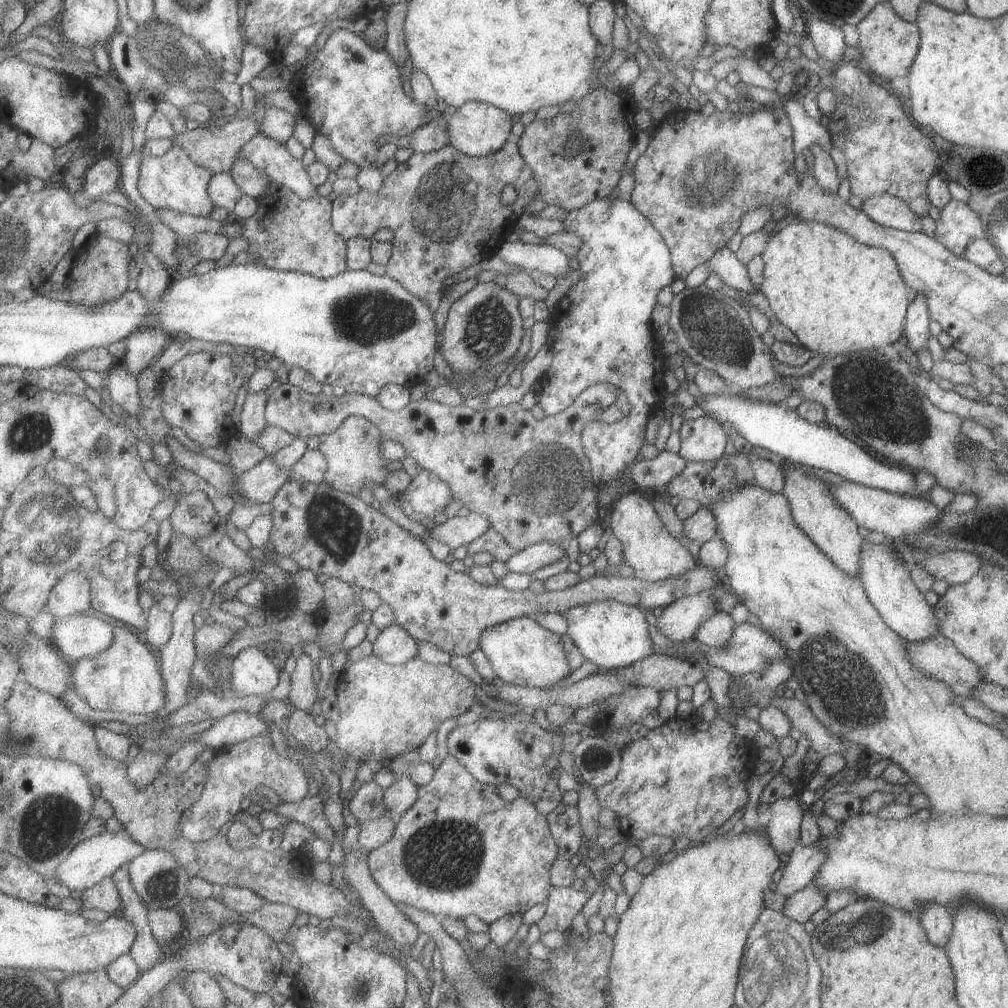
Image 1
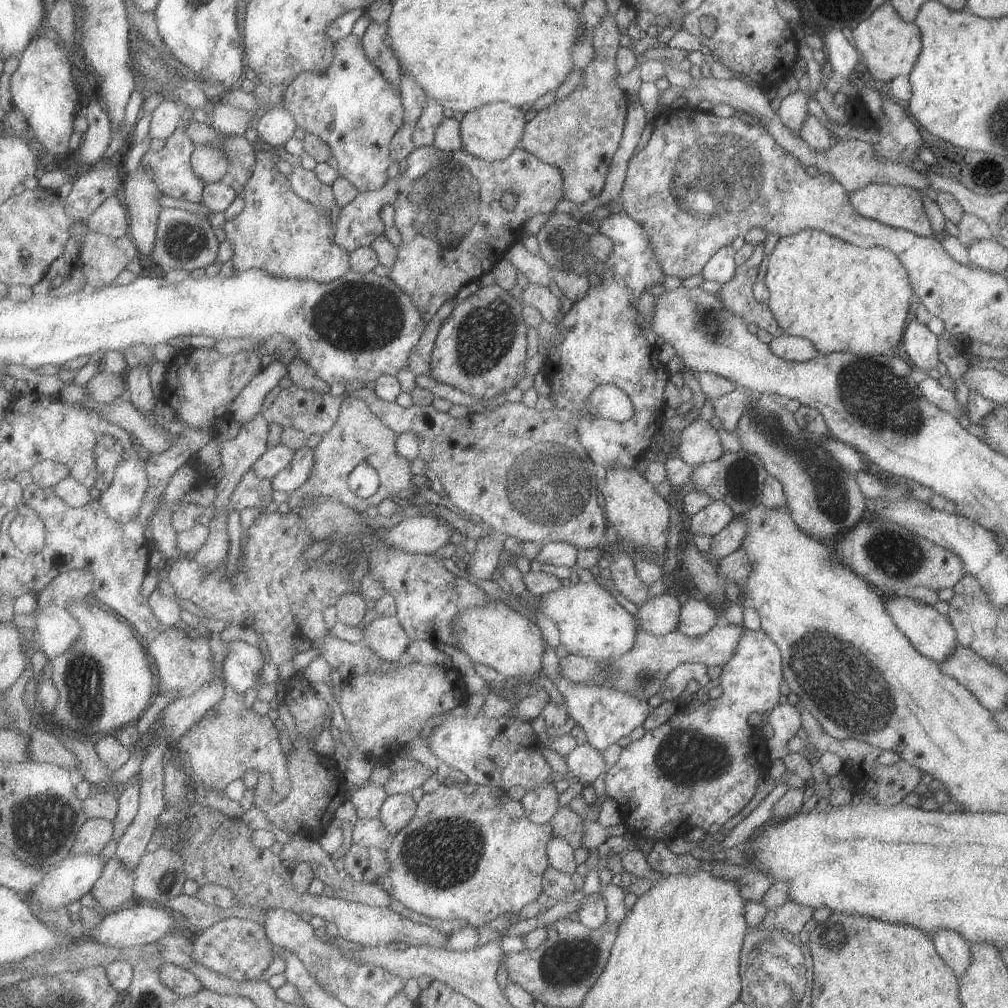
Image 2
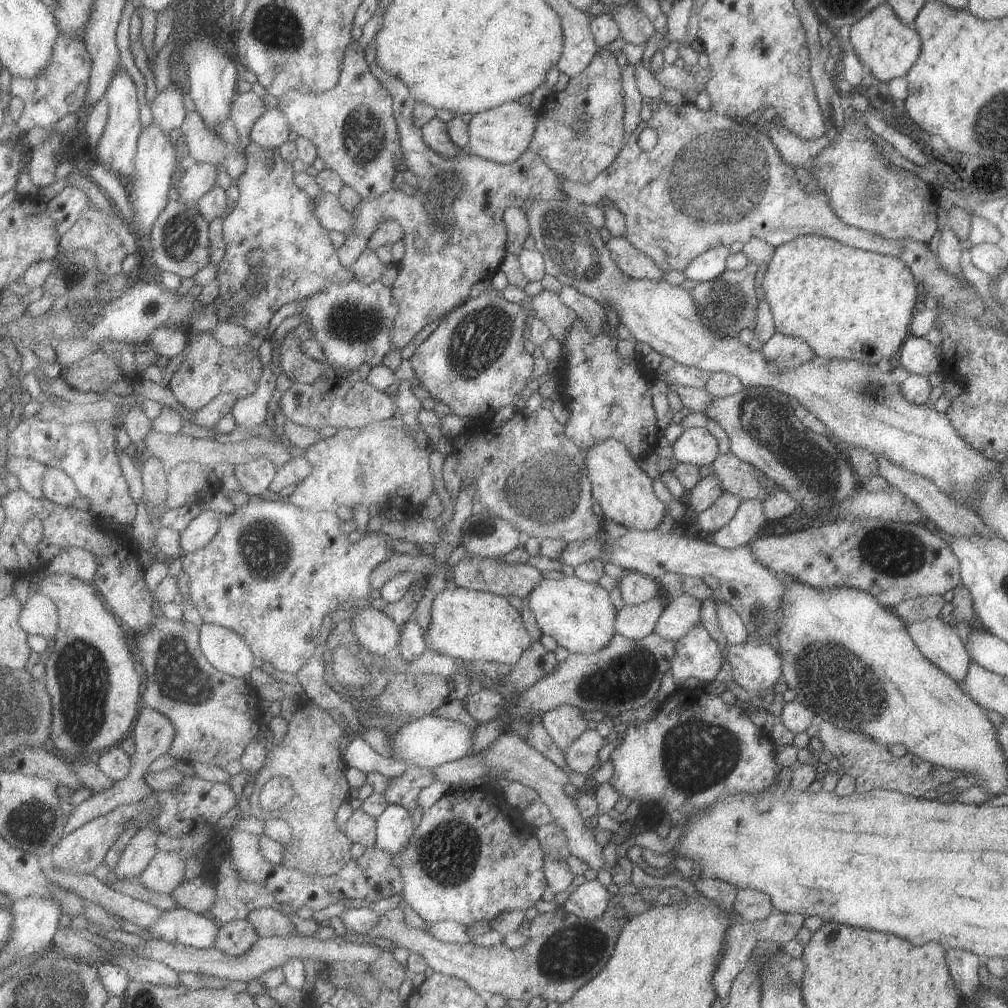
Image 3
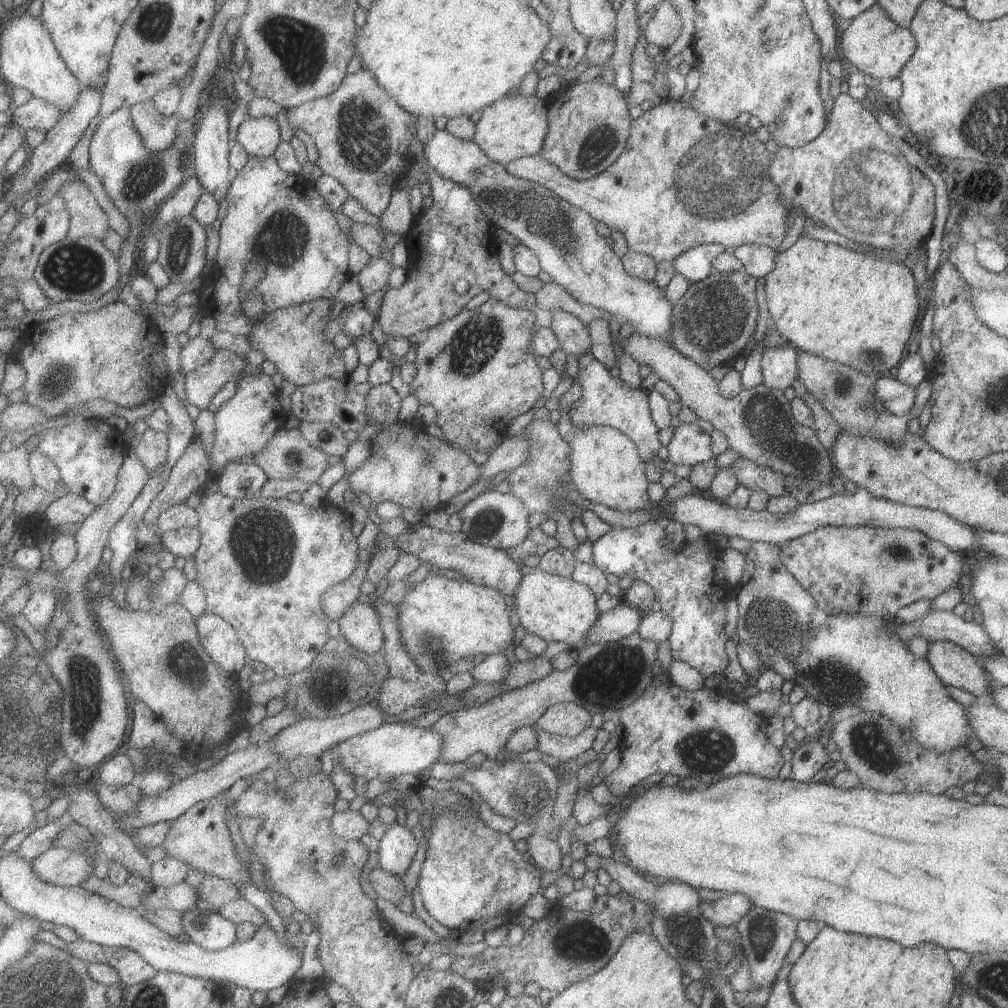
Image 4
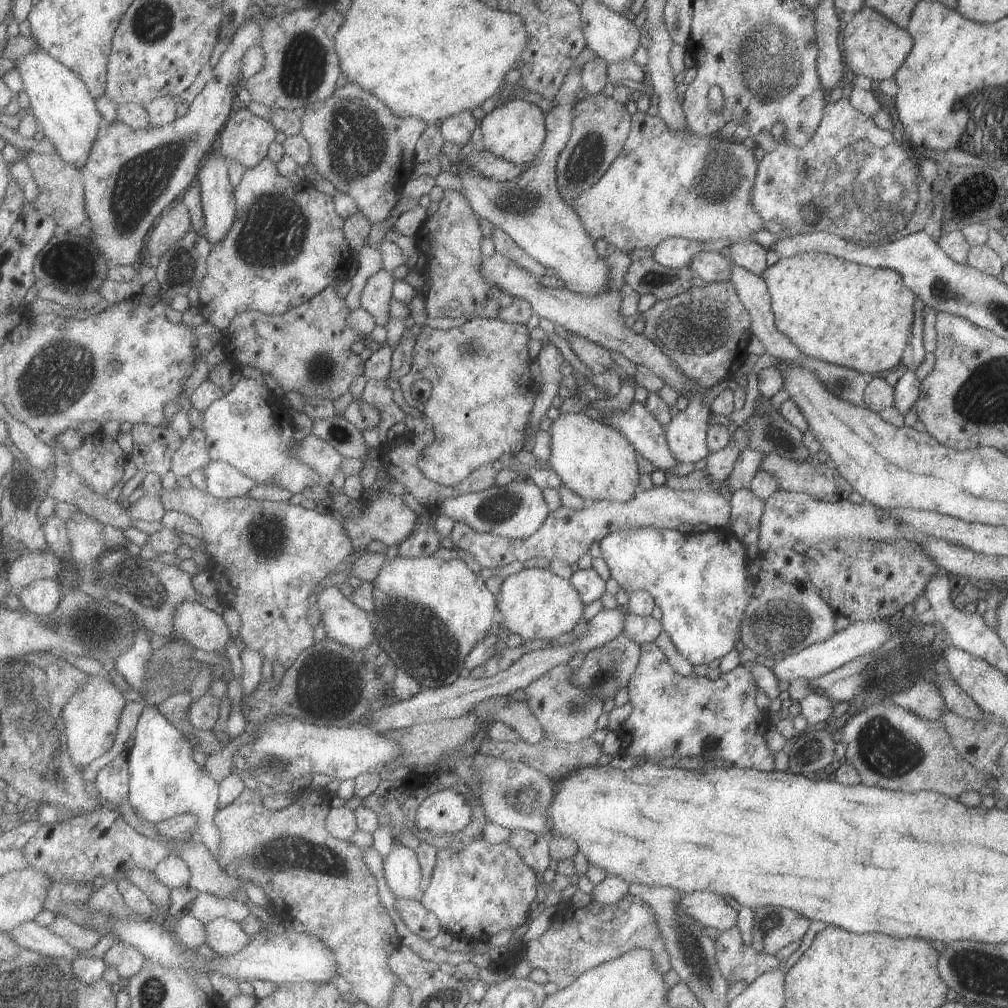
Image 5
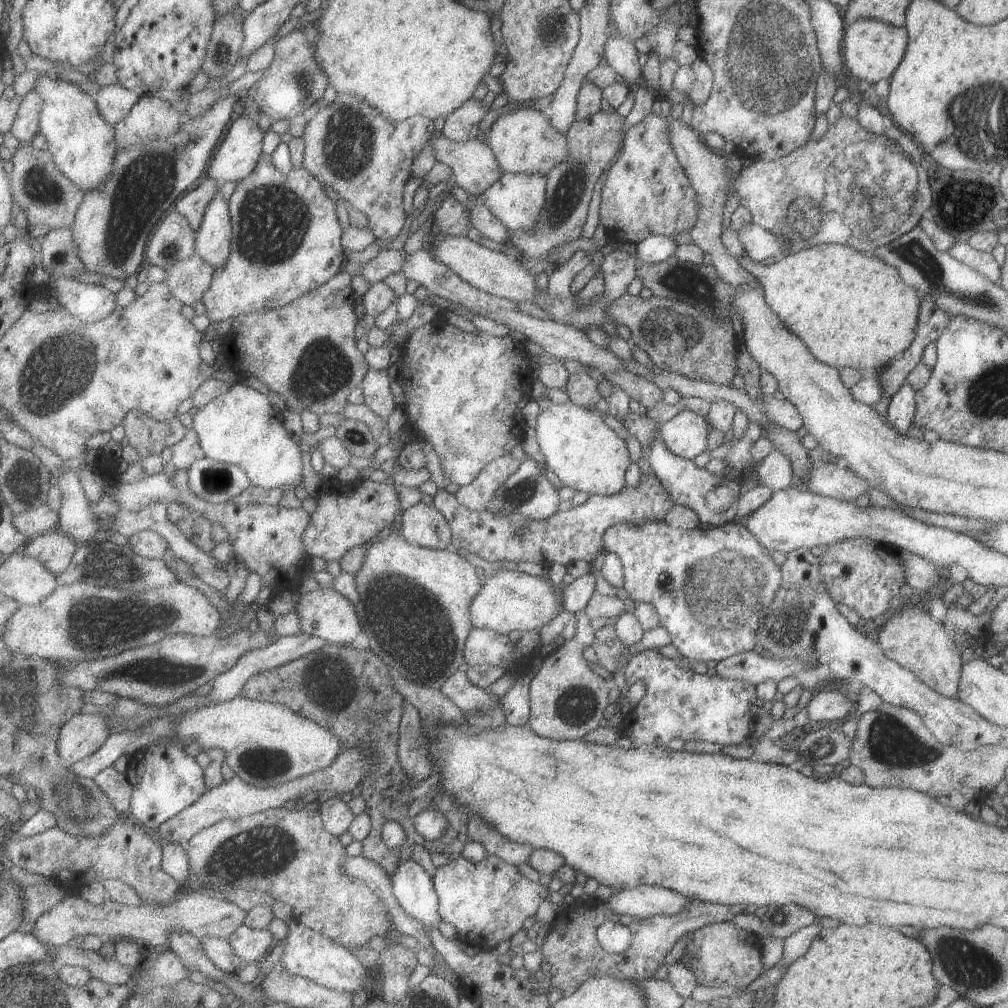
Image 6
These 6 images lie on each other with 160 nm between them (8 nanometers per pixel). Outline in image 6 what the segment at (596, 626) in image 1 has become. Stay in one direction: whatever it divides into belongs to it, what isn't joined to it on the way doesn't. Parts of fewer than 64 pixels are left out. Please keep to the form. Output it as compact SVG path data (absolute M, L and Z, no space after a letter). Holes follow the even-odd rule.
M505 569L491 572L491 576L484 581L482 589L470 606L474 626L491 629L499 634L507 634L514 629L520 634L529 630L538 631L543 624L549 622L563 609L563 604L555 598L553 590L557 590L557 585L550 586L547 582L525 572Z

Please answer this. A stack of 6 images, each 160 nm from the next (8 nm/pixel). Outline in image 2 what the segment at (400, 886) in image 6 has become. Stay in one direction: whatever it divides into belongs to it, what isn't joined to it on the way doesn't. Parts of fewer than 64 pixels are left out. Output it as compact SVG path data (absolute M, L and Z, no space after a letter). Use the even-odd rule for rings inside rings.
M411 793L389 795L383 805L380 819L393 837L401 832L418 813L418 803L413 800Z

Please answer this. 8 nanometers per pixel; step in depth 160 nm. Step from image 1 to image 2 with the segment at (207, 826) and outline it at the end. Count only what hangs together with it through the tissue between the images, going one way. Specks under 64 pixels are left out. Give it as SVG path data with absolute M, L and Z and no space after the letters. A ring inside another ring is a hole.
M223 674L225 684L224 699L213 709L205 713L194 727L191 727L172 748L175 752L186 755L187 767L203 782L205 788L215 787L223 791L233 780L242 778L247 770L255 770L258 774L269 771L273 778L272 794L268 802L278 805L287 800L294 787L290 776L286 754L279 742L281 730L275 728L274 720L267 715L259 715L255 710L247 708L246 697L236 691Z

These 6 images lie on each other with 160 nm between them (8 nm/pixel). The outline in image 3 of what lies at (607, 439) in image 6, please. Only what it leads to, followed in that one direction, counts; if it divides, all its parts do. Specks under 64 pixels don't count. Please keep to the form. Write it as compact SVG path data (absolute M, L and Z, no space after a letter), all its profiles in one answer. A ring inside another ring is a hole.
M605 440L584 451L585 470L589 478L594 501L601 507L603 519L619 524L626 529L640 531L656 530L664 518L667 508L653 493L652 480L639 468L636 459L627 454L615 440Z

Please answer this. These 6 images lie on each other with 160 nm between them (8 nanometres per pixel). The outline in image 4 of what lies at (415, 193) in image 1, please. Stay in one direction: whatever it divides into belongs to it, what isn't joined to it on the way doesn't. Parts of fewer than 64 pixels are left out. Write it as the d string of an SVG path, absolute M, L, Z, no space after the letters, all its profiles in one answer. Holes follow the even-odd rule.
M416 136L411 143L410 149L416 156L416 160L418 160L416 170L425 170L425 173L427 173L428 182L432 188L431 197L433 202L430 207L423 209L417 215L413 228L406 238L409 261L405 284L399 289L392 288L383 297L381 312L378 316L379 325L383 332L387 336L408 337L411 334L421 333L421 330L429 331L434 326L441 325L442 322L447 322L457 316L481 292L487 292L490 296L503 301L507 306L531 311L533 306L536 306L534 294L522 291L513 282L511 275L503 270L501 260L499 260L499 243L495 242L492 233L494 226L475 202L473 192L468 186L445 178L438 170L430 167L424 158L426 146ZM461 278L464 278L469 284L468 291L464 294L459 294L455 290L455 284Z

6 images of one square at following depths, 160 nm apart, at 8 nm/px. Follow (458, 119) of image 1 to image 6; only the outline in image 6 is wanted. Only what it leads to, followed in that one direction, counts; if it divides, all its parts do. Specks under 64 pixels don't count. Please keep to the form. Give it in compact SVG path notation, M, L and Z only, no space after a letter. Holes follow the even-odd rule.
M535 109L512 110L492 124L488 144L494 150L504 174L527 173L545 175L568 157L565 133L560 133L545 113Z

